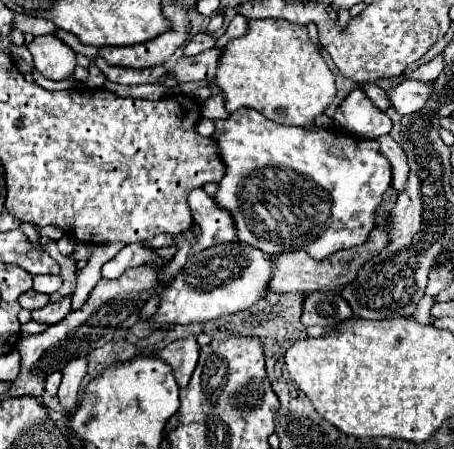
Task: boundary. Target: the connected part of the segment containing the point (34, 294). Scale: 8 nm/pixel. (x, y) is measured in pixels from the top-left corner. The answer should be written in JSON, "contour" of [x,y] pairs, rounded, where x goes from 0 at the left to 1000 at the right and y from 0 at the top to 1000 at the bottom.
{"contour":[[[66,644],[66,648],[57,648],[48,661],[44,661],[44,679],[57,688],[57,693],[75,693],[75,688],[93,688],[93,684],[101,684],[106,679],[106,657],[97,657],[97,653],[84,653],[84,648],[75,648],[75,644]]]}

